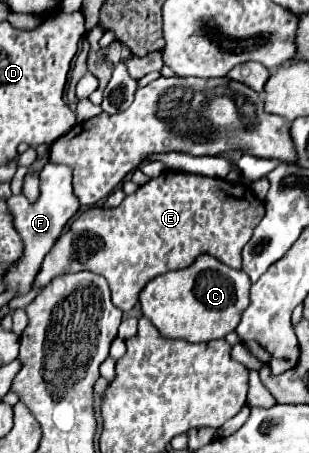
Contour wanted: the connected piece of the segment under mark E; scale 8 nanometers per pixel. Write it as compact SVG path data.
M165 171L155 179L149 179L141 185L133 195L127 195L119 207L89 207L85 209L65 231L49 255L45 257L41 271L35 279L35 289L45 287L53 277L63 273L77 273L77 271L93 271L103 275L109 281L113 293L113 305L121 311L129 311L139 297L139 291L145 283L161 273L171 269L181 269L191 265L191 261L199 253L209 253L217 257L221 263L241 269L241 249L251 239L253 229L265 215L265 203L253 195L247 183L235 185L225 179L207 177L201 173L185 173L185 171Z

